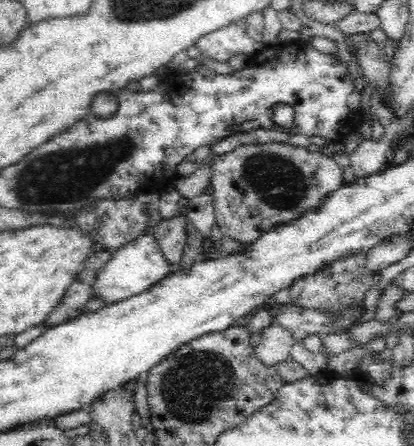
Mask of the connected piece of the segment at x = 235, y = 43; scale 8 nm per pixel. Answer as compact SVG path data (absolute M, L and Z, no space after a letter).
M246 20L218 32L208 34L195 44L200 50L200 60L208 58L214 62L227 63L238 54L258 53L263 45L254 42L246 33Z

